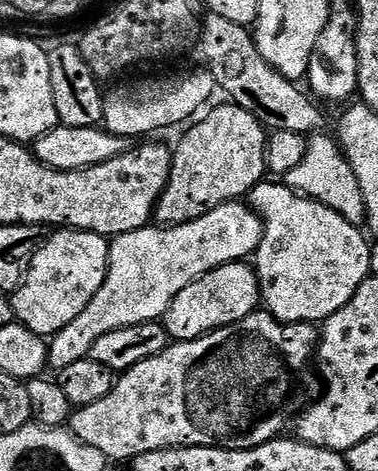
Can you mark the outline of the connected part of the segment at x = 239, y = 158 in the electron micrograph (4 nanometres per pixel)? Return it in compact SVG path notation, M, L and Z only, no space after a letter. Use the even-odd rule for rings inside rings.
M226 104L208 108L173 145L169 183L155 204L154 220L160 226L201 219L201 215L209 215L209 211L225 203L246 198L246 193L248 196L266 178L263 176L268 176L268 130L245 107Z

